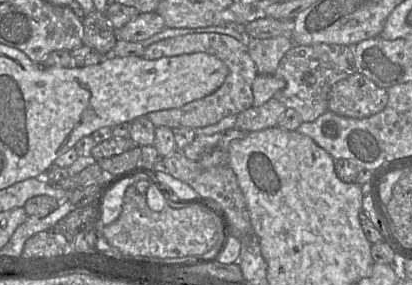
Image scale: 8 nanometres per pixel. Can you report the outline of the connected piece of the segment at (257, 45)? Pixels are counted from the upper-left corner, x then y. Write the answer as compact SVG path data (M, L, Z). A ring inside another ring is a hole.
M277 36L268 39L248 39L248 51L254 61L257 74L273 75L280 60L293 46L292 39Z

